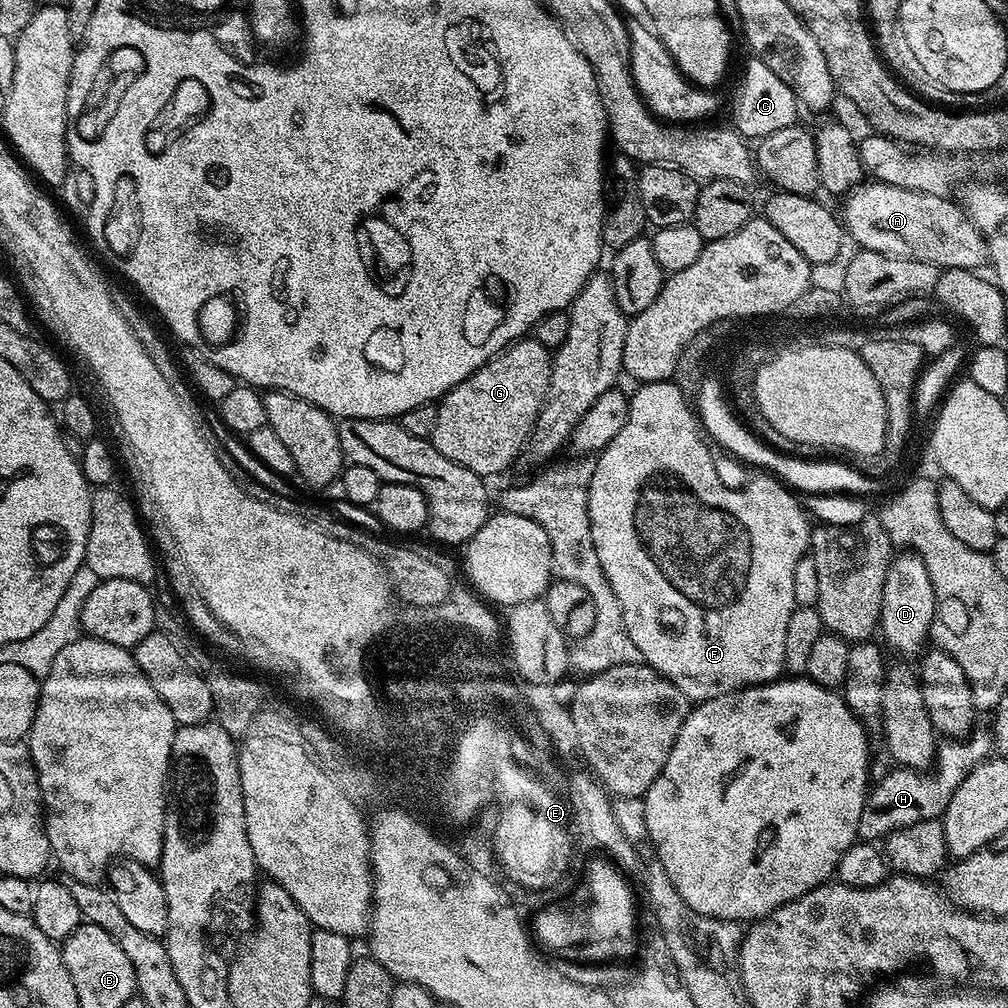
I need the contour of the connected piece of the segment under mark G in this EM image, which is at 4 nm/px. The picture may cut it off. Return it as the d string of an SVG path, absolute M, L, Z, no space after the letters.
M521 338L507 350L482 365L473 376L467 376L458 386L454 386L438 404L438 426L430 437L432 445L446 458L474 470L474 474L491 478L504 472L523 453L528 436L536 425L536 419L544 406L548 394L548 383L552 377L552 361L549 349L544 348L534 338Z

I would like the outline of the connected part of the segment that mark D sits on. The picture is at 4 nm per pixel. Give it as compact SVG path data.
M900 554L892 561L886 574L884 593L882 594L882 610L880 611L879 635L884 635L883 643L897 652L897 657L919 657L922 649L929 643L930 633L936 618L936 595L930 582L930 574L915 554Z

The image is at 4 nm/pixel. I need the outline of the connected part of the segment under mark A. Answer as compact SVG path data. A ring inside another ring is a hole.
M872 180L857 185L845 197L842 220L851 239L865 251L930 262L941 269L977 271L989 261L987 237L977 230L967 211L951 200Z

